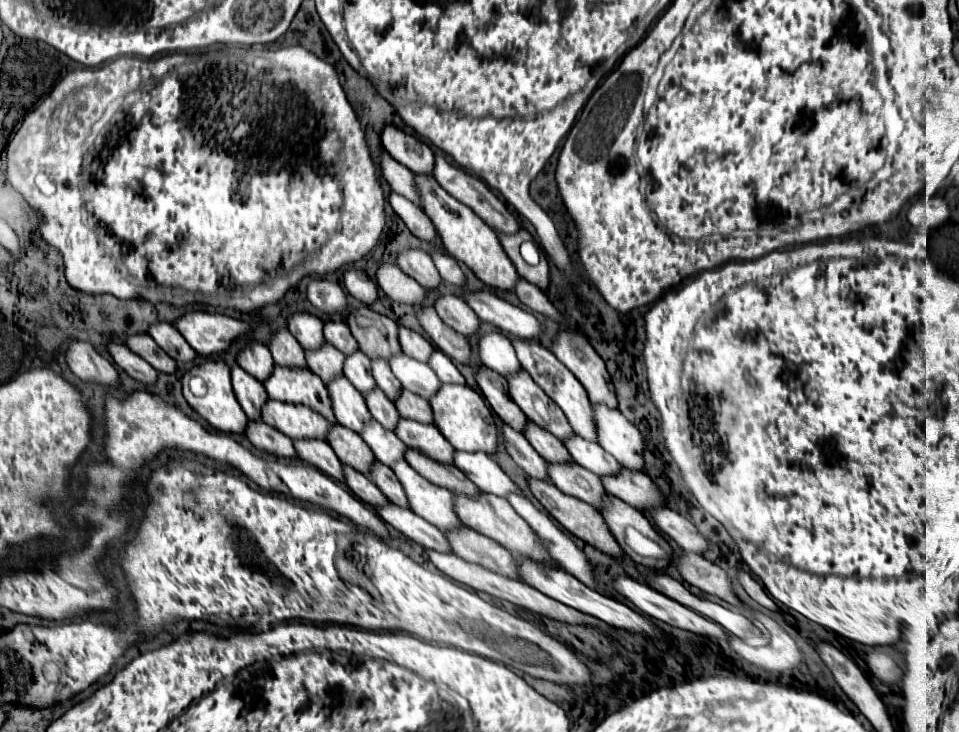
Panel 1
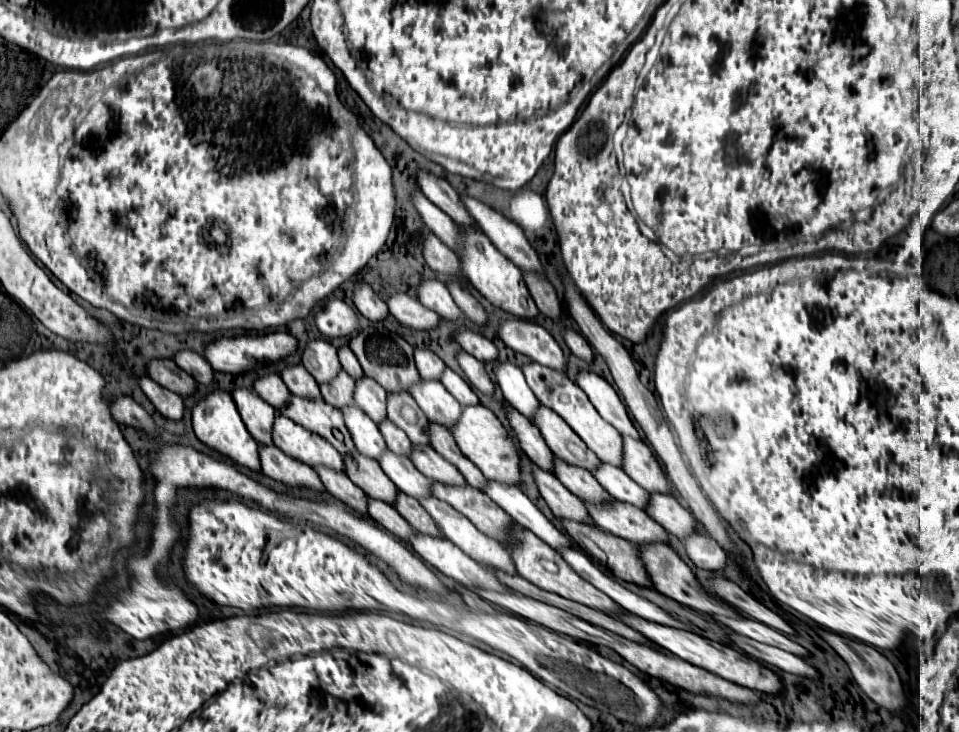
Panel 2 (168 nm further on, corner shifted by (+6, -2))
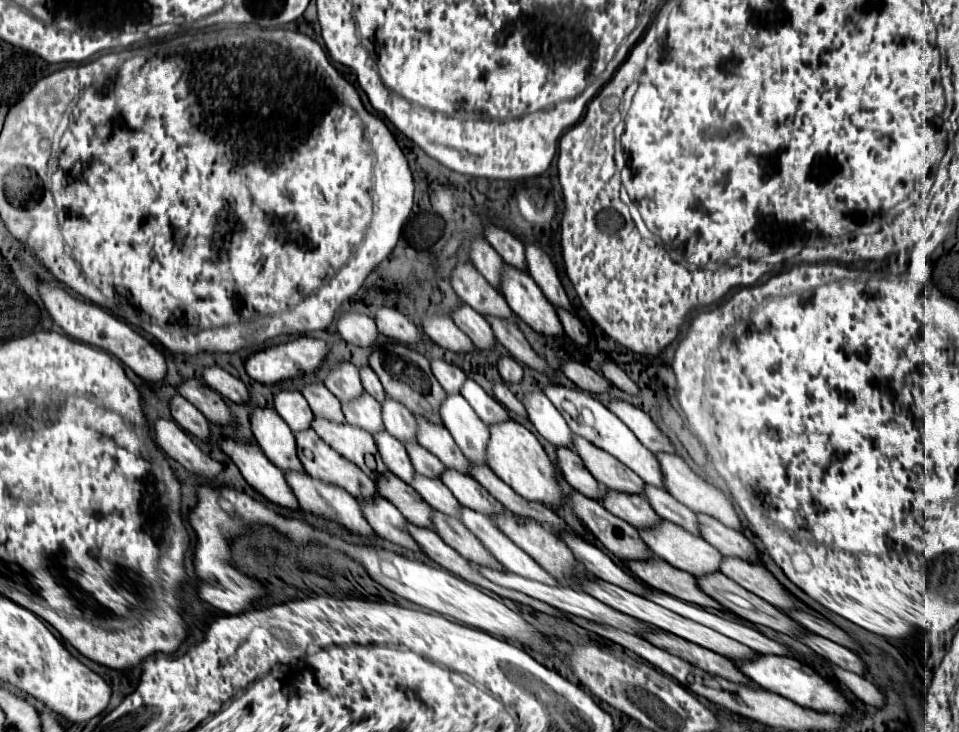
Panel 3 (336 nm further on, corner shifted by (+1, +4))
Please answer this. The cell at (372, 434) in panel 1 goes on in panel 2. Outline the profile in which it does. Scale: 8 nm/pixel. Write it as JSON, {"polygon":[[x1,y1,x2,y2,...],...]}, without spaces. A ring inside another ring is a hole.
{"polygon":[[386,449,382,453,382,457,378,459,382,471,390,477,390,481,400,489,404,491,406,495,410,497,428,497,430,495,430,481,426,481,428,477,422,475,408,457,402,457,402,455,396,455,392,453,390,449]]}

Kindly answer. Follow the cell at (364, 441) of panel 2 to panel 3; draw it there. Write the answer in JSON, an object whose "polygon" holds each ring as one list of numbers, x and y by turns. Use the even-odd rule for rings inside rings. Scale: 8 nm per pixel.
{"polygon":[[387,431,377,433,373,439,375,439,375,443,379,447,379,453,381,453,385,465,389,467,389,471,395,473,401,481,411,483,411,475,415,475,415,469,409,463,411,459,407,459,407,451,405,451,403,443,399,443]]}

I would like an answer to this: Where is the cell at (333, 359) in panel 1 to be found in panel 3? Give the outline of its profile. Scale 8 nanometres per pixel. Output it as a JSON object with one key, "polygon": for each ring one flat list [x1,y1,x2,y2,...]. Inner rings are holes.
{"polygon":[[367,393,353,403,343,403,343,413,345,413,347,423,351,423,353,427,359,427,371,435,385,429,383,419,381,419,381,405]]}

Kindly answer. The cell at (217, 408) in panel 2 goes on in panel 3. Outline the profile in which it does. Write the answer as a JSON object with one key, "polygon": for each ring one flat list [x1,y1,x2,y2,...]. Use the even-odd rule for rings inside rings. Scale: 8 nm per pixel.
{"polygon":[[233,439,217,441,219,447,235,461,245,481,277,507,299,511,295,493,287,487,285,475,263,455,257,443,237,443]]}

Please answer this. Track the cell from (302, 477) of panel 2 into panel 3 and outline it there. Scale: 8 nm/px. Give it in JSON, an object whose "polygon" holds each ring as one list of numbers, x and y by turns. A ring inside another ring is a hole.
{"polygon":[[287,471,285,473,285,479,289,483,289,487,293,489,293,493,297,495,299,499,299,505,303,507,303,511,307,513,313,513,325,521,335,521,339,525,343,525,345,529,349,529,349,533,353,535,361,535,369,541,375,541,375,531,371,529,371,525,363,519,363,511,357,503,355,497,351,497,347,491,343,491,341,487,335,487,335,485,329,485,329,483,323,483,319,479,311,479,307,473,295,473,295,471]]}

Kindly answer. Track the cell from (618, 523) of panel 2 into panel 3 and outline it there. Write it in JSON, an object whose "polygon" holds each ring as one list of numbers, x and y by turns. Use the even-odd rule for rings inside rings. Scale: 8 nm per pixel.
{"polygon":[[661,521,653,529,641,529,639,535,659,559,681,571,695,577,719,571,719,559,723,559,723,555,705,539,687,533,671,521]]}

